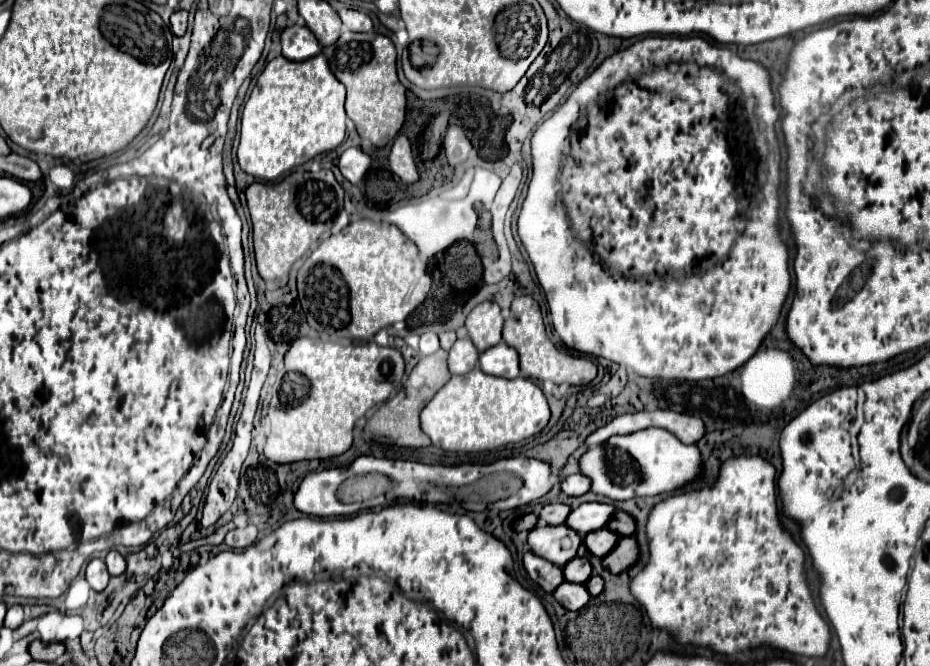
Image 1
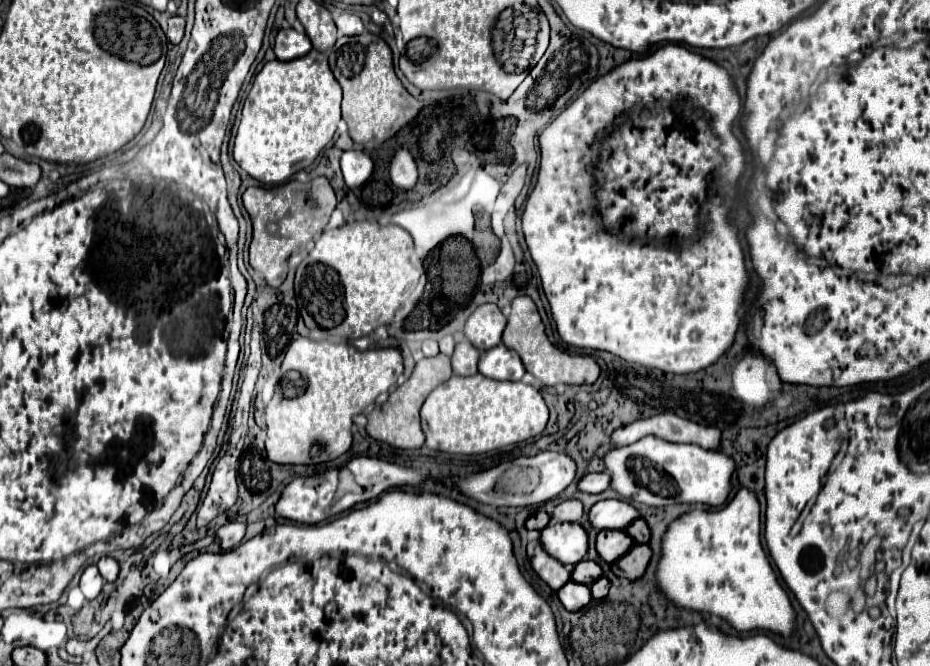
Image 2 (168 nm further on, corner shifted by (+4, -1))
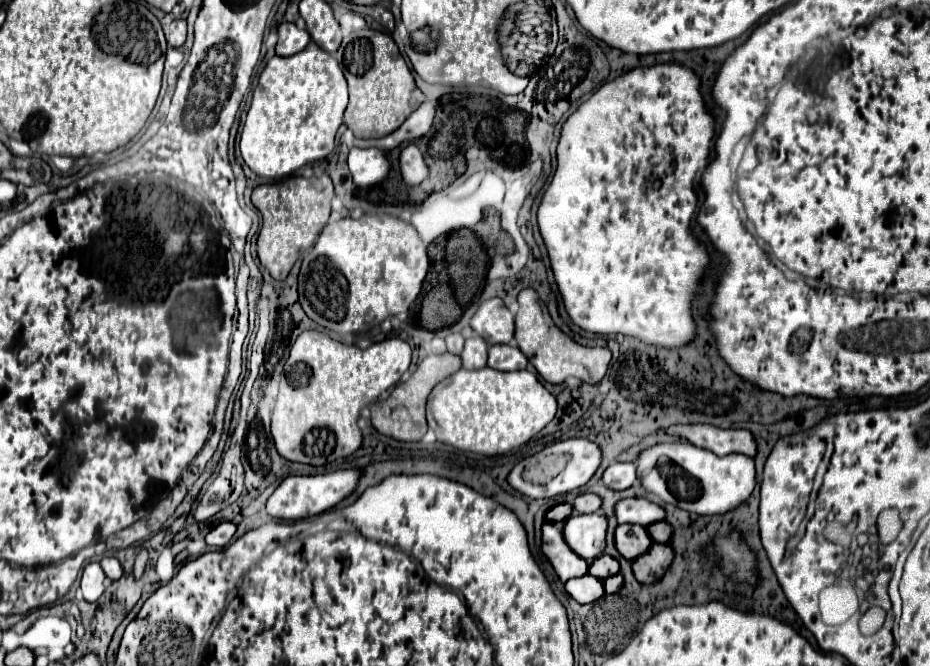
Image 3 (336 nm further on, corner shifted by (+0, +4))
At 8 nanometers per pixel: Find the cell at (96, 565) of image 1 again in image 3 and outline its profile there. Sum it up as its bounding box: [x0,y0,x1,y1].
[80,563,106,603]

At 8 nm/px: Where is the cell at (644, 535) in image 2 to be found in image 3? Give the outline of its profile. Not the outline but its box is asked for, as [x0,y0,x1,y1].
[648,521,672,543]

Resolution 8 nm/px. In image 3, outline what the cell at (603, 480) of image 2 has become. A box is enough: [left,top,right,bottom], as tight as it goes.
[604,463,636,491]

